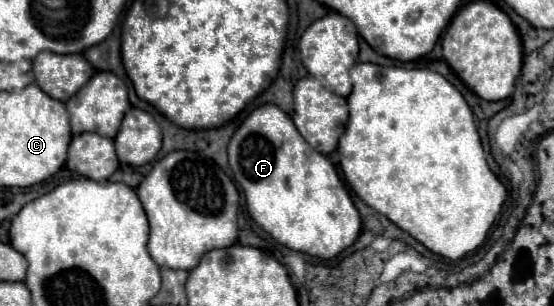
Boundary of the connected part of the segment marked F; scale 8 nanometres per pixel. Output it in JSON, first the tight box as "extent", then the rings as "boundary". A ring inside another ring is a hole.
{"extent":[227,103,361,259],"boundary":[[[265,103],[257,107],[233,133],[227,145],[227,153],[229,153],[229,167],[233,171],[233,177],[245,193],[247,211],[251,219],[281,245],[319,259],[333,259],[355,243],[361,231],[361,215],[345,183],[341,181],[333,163],[325,155],[317,153],[299,135],[291,117],[285,111],[281,111],[277,105]]]}

